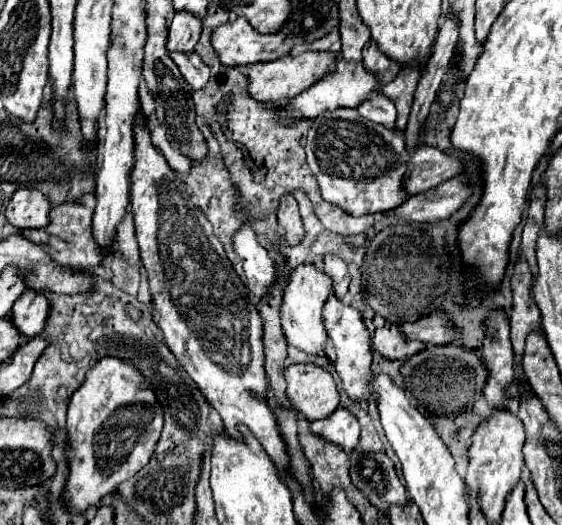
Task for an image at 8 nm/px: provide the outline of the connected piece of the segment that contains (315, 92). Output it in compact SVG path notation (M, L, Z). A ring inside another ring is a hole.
M339 59L335 73L329 73L327 77L323 77L321 81L317 81L315 85L311 85L311 89L307 89L299 97L295 97L295 101L289 101L283 107L281 117L287 117L287 113L289 113L293 119L299 119L299 117L313 119L313 117L317 117L319 113L323 113L327 109L357 107L359 101L363 101L367 93L377 91L377 89L379 89L379 85L375 85L375 77L371 77L371 73L367 73L363 69L363 63L349 63L345 59Z

